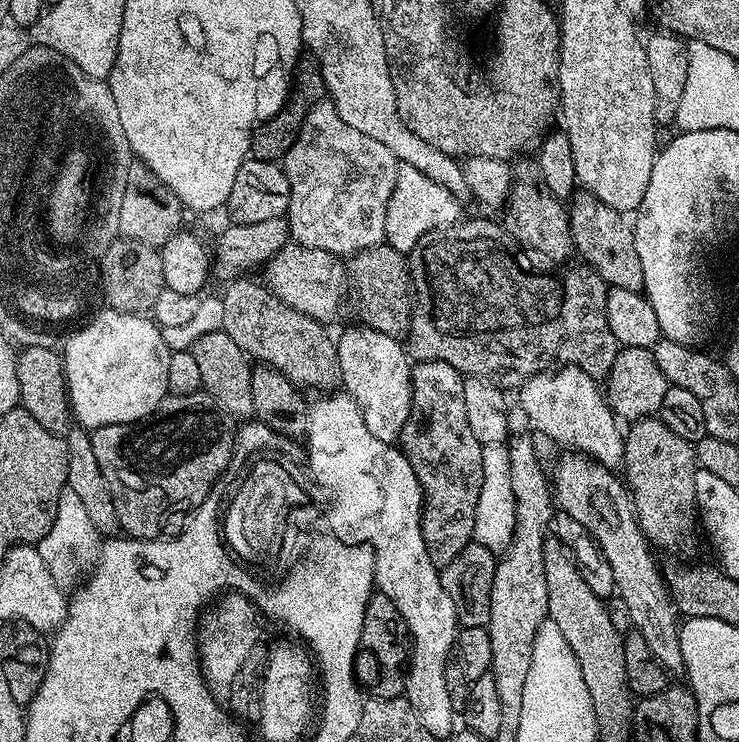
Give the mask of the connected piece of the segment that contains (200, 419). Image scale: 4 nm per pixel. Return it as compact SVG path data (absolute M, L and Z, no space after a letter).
M201 390L194 394L165 396L147 420L91 429L94 455L98 457L102 478L106 478L114 510L118 510L118 522L131 539L158 540L175 536L192 513L202 507L204 499L213 495L216 481L223 472L229 471L236 446L234 428L228 423L229 417L217 408L214 398Z

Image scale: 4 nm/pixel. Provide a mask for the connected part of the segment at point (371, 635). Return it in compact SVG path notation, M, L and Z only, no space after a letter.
M379 590L373 591L362 618L358 671L355 673L354 680L357 680L368 691L369 697L404 696L411 654L412 637L408 634L408 627L402 614L398 614L398 606L394 606L394 602L386 598L386 594L382 594Z

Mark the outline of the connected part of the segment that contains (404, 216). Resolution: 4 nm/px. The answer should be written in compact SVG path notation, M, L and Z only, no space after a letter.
M400 164L396 169L396 185L390 198L383 205L386 210L384 222L384 238L386 243L399 252L408 254L413 246L427 232L436 228L449 228L461 219L460 203L453 192L446 186L438 186L434 178L426 178L422 170L414 170L414 166Z

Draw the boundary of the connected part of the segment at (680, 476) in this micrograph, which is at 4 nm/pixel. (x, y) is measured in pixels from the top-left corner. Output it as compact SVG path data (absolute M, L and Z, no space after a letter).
M646 416L635 421L627 429L624 437L624 462L622 474L632 497L632 507L636 509L636 519L649 545L661 548L672 556L692 556L696 552L696 530L698 534L698 513L695 500L695 472L698 469L696 449L693 441L678 438L670 426L666 426L656 416Z

